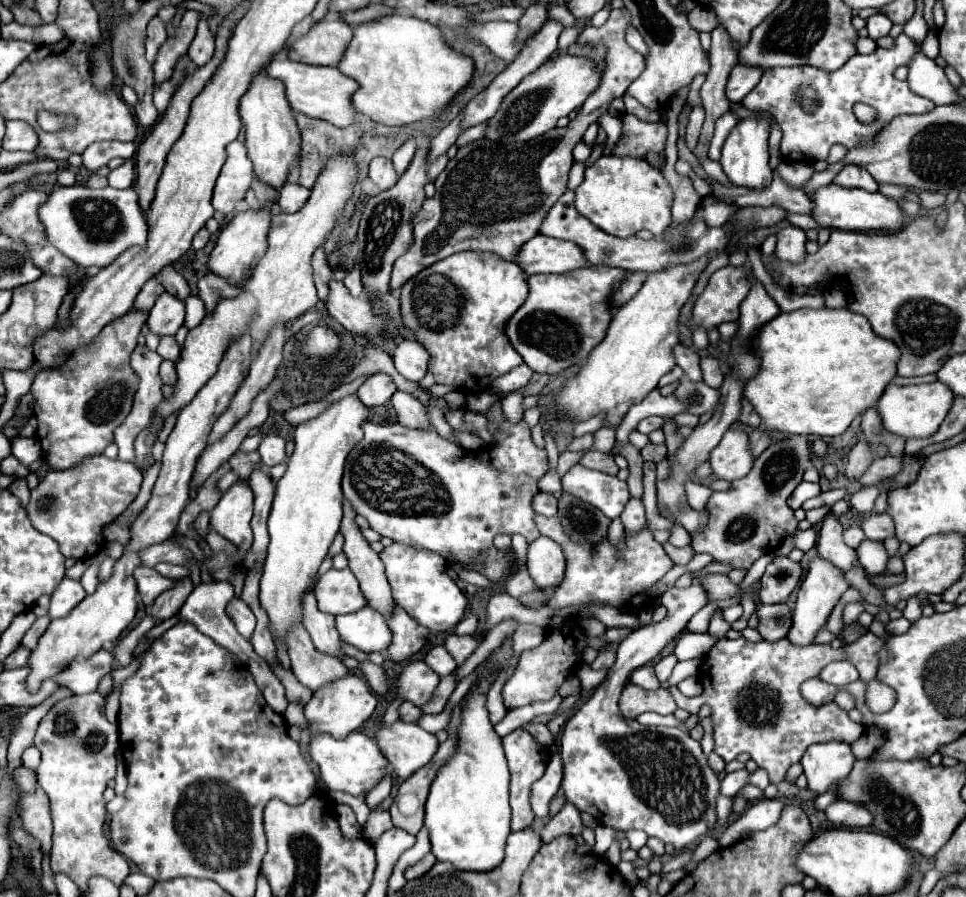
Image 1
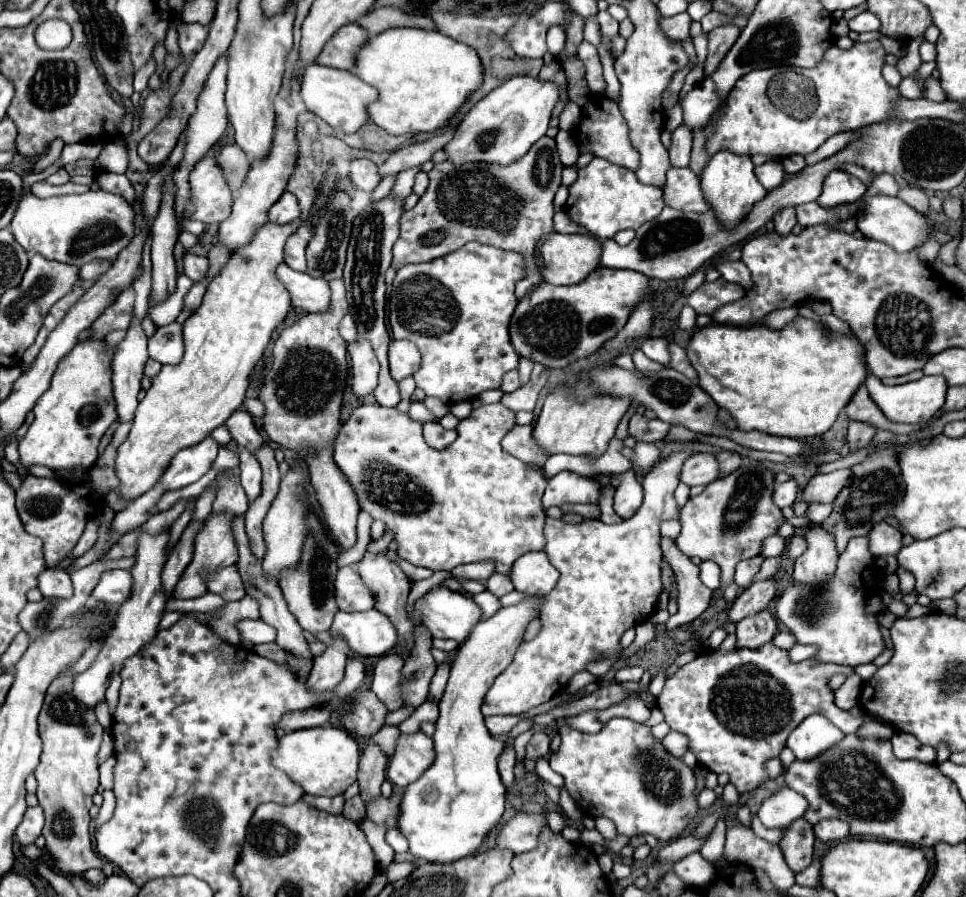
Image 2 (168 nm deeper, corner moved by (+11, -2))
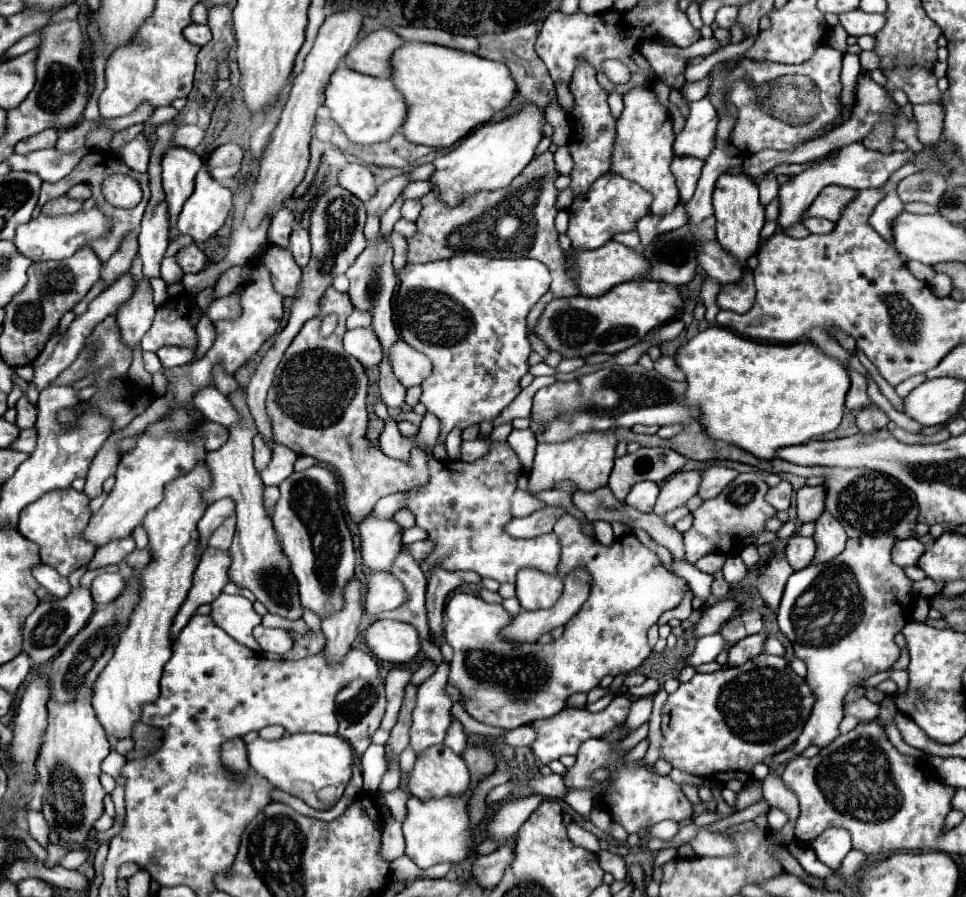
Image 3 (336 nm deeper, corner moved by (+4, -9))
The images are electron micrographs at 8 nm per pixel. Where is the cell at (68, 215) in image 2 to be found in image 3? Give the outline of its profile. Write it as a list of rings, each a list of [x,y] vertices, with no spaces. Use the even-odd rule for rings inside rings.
[[[92,207],[90,211],[84,211],[84,213],[78,211],[74,215],[60,215],[60,217],[40,215],[40,217],[32,219],[30,223],[20,225],[16,229],[14,245],[22,255],[26,255],[32,261],[60,261],[60,259],[72,257],[72,253],[76,253],[80,247],[88,245],[90,239],[104,235],[108,231],[108,227],[110,227],[108,219],[96,207]]]

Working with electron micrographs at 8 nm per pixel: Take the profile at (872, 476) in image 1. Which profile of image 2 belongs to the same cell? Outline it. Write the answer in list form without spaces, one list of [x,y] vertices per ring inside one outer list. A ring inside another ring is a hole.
[[[835,470],[829,474],[817,474],[803,490],[805,502],[833,502],[839,492],[849,484],[851,470]]]

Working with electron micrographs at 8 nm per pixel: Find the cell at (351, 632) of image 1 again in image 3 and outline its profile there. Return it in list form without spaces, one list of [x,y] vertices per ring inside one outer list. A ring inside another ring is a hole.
[[[376,621],[364,631],[366,645],[384,661],[406,663],[420,651],[420,635],[414,625],[398,621]]]

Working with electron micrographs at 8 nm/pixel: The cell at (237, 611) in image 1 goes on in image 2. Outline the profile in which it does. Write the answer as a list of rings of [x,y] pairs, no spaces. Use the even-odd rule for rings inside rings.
[[[239,620],[235,624],[243,644],[263,644],[275,640],[275,628],[267,626],[263,620]]]

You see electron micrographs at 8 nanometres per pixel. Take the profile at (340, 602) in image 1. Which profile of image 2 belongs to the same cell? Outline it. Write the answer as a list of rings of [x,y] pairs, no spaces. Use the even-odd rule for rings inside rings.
[[[351,566],[339,568],[335,578],[335,600],[339,610],[343,612],[357,612],[357,610],[369,610],[375,604],[375,598],[371,598],[371,592],[367,586],[363,586],[357,570]]]

